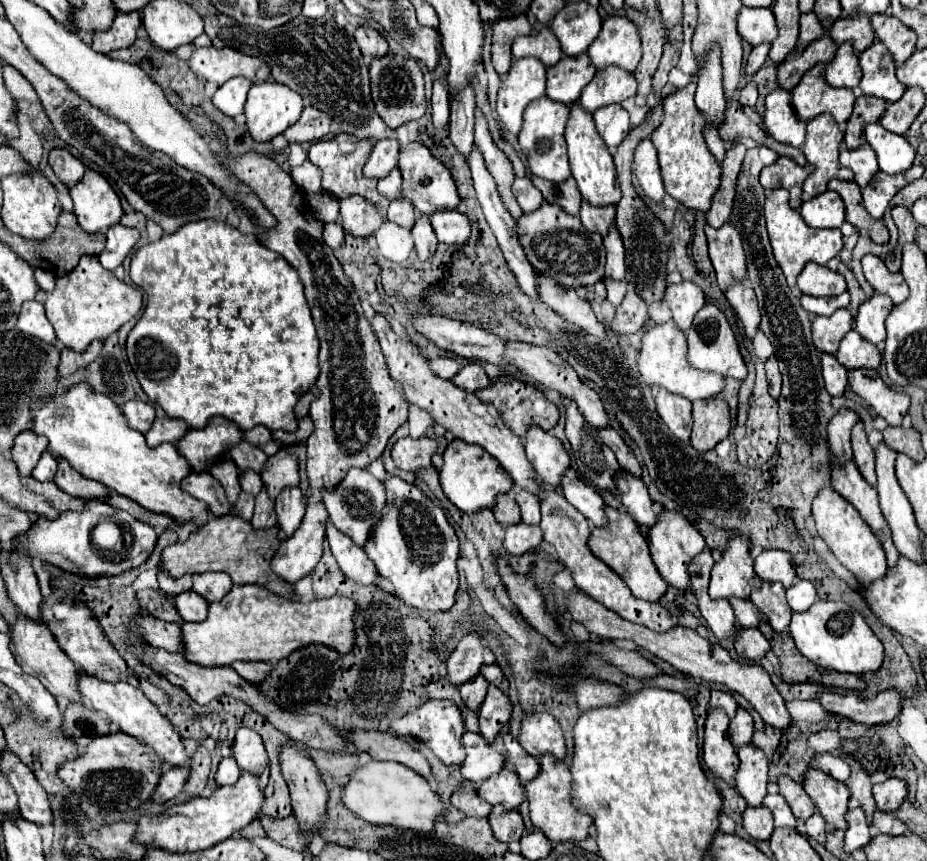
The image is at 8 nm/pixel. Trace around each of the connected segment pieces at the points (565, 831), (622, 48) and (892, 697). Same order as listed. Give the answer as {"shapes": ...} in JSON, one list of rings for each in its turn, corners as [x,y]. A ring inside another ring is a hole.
{"shapes":[[[[551,754],[539,756],[539,764],[541,764],[539,774],[525,784],[525,794],[527,794],[527,800],[529,800],[533,828],[541,830],[553,842],[585,840],[587,830],[591,826],[591,818],[587,814],[579,814],[573,808],[573,804],[571,804],[571,800],[567,796],[569,786],[571,786],[571,776],[567,772],[567,766],[563,764],[563,760],[557,760]]],[[[621,16],[603,20],[603,28],[587,54],[597,72],[607,70],[609,66],[619,66],[633,74],[641,60],[641,40],[637,26],[629,18]]],[[[885,690],[873,700],[859,700],[855,694],[821,694],[821,706],[833,714],[859,724],[891,722],[901,710],[901,696],[895,690]]]]}

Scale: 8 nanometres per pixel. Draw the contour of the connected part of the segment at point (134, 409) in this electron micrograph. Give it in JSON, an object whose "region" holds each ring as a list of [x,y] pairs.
{"region":[[[129,400],[123,408],[123,414],[127,418],[129,428],[139,430],[141,434],[147,434],[147,430],[153,426],[155,422],[155,408],[153,404],[141,402],[141,400]]]}

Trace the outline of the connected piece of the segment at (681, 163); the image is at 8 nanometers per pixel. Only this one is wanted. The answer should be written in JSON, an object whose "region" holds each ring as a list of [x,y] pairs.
{"region":[[[691,80],[685,88],[673,92],[663,100],[665,120],[651,134],[651,140],[659,152],[659,166],[661,166],[661,176],[667,194],[687,208],[697,208],[707,212],[711,208],[711,200],[715,192],[719,190],[721,166],[715,164],[715,158],[707,152],[707,146],[703,144],[703,134],[701,134],[703,124],[695,124],[699,116],[693,102],[695,86],[697,86],[695,80]]]}

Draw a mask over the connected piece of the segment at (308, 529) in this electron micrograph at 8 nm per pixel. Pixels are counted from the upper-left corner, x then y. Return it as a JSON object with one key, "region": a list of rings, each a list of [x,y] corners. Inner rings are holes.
{"region":[[[219,154],[219,162],[275,216],[277,224],[273,228],[263,228],[251,214],[249,220],[261,234],[261,244],[281,254],[293,268],[297,268],[321,342],[321,374],[317,378],[319,396],[309,408],[309,416],[315,424],[315,430],[307,440],[307,476],[311,486],[311,494],[307,498],[309,506],[299,530],[281,542],[271,560],[271,570],[289,584],[295,584],[313,572],[323,554],[323,520],[327,520],[327,510],[321,504],[321,490],[331,490],[351,466],[365,468],[369,462],[381,456],[391,434],[407,420],[407,404],[395,390],[381,346],[363,316],[353,284],[343,274],[333,250],[321,240],[323,222],[313,216],[307,196],[275,160],[263,154]]]}

